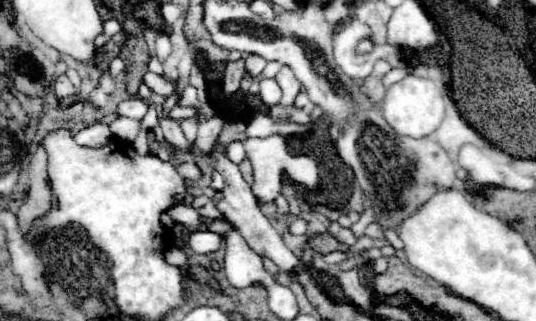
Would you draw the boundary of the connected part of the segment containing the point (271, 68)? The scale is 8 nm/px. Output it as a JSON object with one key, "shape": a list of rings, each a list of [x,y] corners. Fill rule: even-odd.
{"shape":[[[277,61],[268,62],[264,71],[259,76],[255,77],[252,82],[257,80],[257,87],[260,89],[260,82],[266,78],[275,78],[280,68],[282,68],[281,63]]]}

